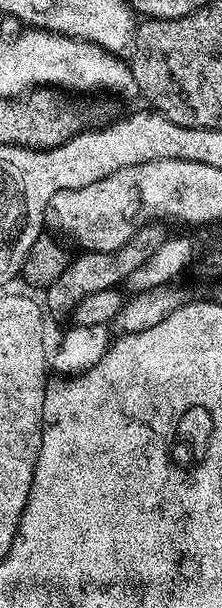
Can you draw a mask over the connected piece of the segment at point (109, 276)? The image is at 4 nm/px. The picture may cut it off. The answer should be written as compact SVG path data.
M150 225L144 227L142 231L137 231L135 237L131 237L131 241L127 241L127 245L123 245L117 251L85 251L78 259L76 256L59 276L59 281L55 281L44 292L43 303L48 314L72 316L73 311L85 297L91 297L93 293L103 293L103 289L120 288L131 273L134 273L135 269L147 261L155 253L155 249L163 244L167 238L167 231L164 229L166 230L161 225Z

